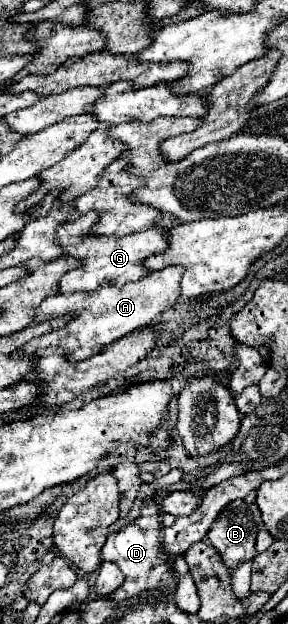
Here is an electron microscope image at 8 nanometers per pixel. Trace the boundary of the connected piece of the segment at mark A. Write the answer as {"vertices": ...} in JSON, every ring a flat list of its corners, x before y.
{"vertices":[[176,265,176,267,166,267,162,271,152,271,148,277,134,281,134,283,126,283,122,287,116,287,116,285,104,281,94,291,76,291,76,293,68,293,68,295,60,293,60,295,48,297,36,309,38,321,60,317,66,313,78,313,78,317,58,331,52,331,48,335,42,335,38,339,28,341,20,351,16,351,16,355,34,355,38,349,62,345,70,351,66,355,70,361,88,359,88,357,104,351,108,345,116,343,124,335,132,333,134,329,152,325,162,311,176,305,180,299,182,273,184,273,184,267]]}

